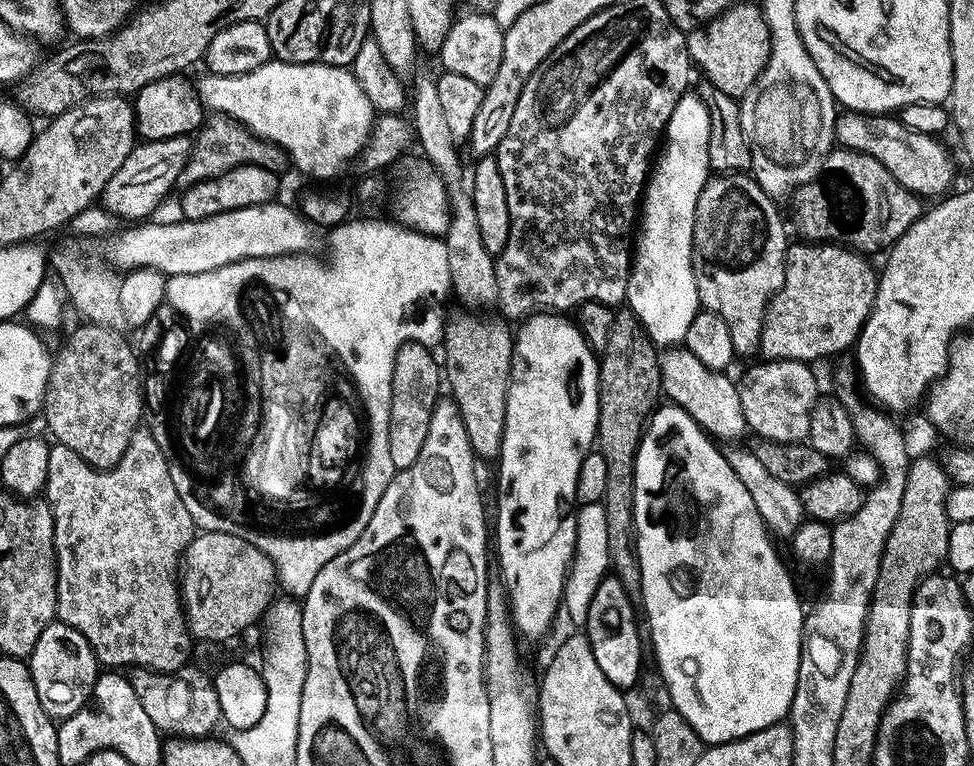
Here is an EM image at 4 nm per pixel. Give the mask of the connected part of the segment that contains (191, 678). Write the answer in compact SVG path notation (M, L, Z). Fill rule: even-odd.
M187 666L175 675L135 668L129 680L146 714L161 733L177 739L207 739L223 721L220 700L211 675Z

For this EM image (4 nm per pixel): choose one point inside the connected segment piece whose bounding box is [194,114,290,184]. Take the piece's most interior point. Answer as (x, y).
(224, 146)

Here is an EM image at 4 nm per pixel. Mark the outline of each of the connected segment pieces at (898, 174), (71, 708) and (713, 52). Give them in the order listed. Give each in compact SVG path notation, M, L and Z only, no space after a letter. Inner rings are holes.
M843 113L837 117L836 140L845 150L874 158L874 162L882 162L882 166L886 166L886 170L894 174L894 179L905 190L925 201L939 201L953 191L956 166L951 154L940 145L941 141L937 137L918 134L907 128L899 118L891 115L863 116L860 113Z
M59 620L49 624L43 632L29 656L28 665L43 712L54 722L69 720L82 710L102 674L102 666L90 642L78 630Z
M737 3L714 23L697 32L687 33L688 53L693 65L705 76L707 83L717 92L733 98L743 98L764 73L768 55L772 52L772 34L764 20L763 11L752 4Z

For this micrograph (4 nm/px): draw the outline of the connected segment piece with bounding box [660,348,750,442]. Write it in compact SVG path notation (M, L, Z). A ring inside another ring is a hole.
M675 348L667 351L661 357L663 395L671 403L686 410L694 422L703 432L716 442L740 442L744 435L749 435L746 415L742 410L742 398L739 385L732 382L729 375L709 370L700 359L696 358L688 349Z

